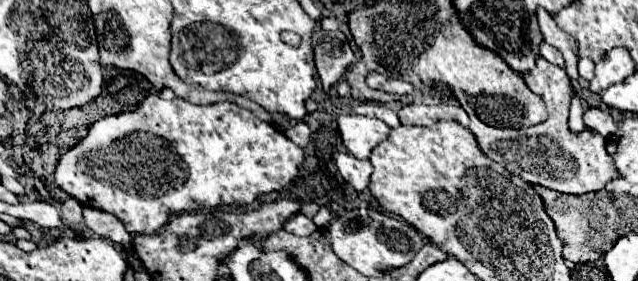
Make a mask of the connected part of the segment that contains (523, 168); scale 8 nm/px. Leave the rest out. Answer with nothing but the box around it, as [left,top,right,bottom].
[399,59,619,195]

